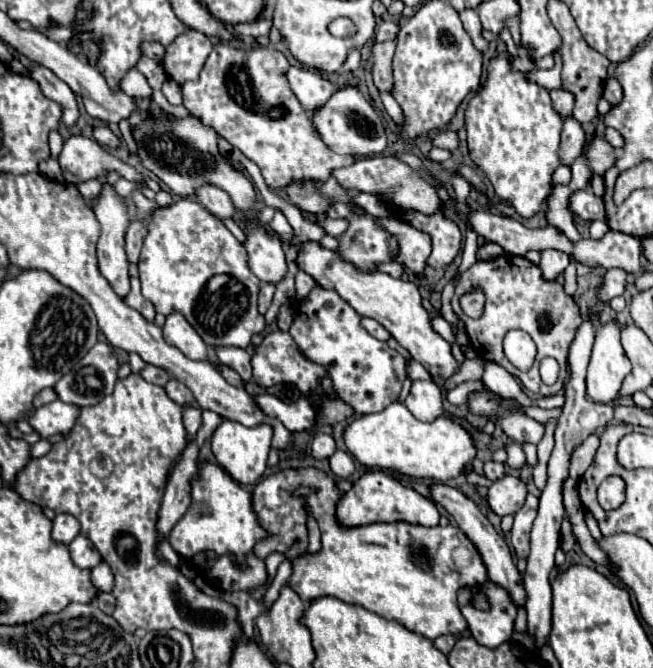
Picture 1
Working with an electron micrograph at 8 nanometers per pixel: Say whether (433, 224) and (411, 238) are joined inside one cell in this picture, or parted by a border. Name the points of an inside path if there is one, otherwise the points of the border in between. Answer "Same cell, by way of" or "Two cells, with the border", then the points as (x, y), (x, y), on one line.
Two cells, with the border (400, 220), (408, 223), (415, 229), (419, 229), (419, 231), (423, 231), (432, 239), (432, 251), (430, 252), (430, 257), (426, 260), (426, 265)

